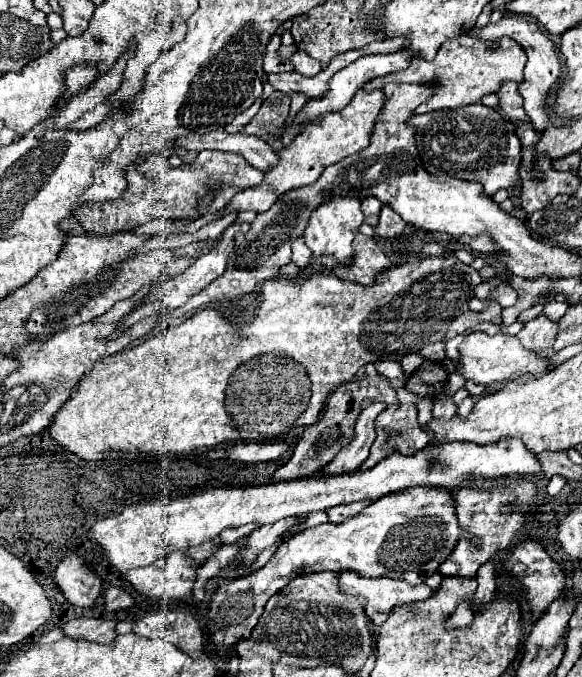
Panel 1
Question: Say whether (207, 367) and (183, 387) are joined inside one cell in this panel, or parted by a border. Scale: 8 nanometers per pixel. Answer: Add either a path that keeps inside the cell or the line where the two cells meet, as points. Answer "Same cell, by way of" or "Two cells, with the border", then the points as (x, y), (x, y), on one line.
Same cell, by way of (194, 378)

